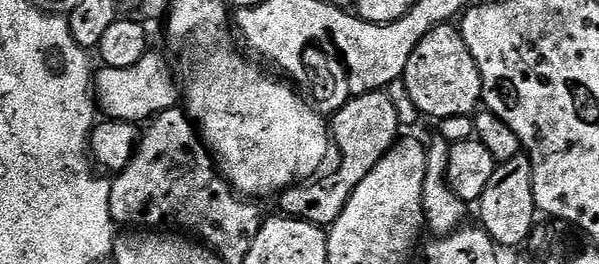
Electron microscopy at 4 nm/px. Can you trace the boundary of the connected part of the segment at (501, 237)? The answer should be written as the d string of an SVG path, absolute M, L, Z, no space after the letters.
M522 153L511 157L511 161L497 164L495 173L491 173L491 181L487 181L487 189L483 189L480 207L480 226L485 228L498 248L528 244L535 226L533 218L539 215L533 192L533 166L528 154Z

